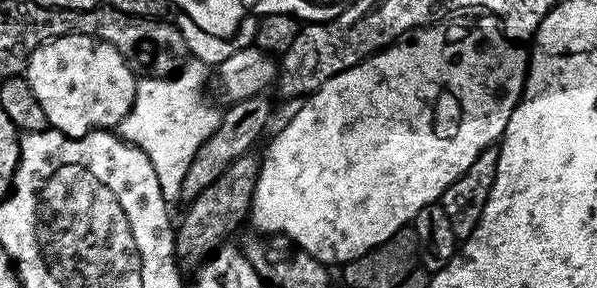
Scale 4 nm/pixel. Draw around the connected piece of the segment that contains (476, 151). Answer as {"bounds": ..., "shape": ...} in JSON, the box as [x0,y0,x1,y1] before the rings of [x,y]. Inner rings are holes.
{"bounds":[249,23,528,267],"shape":[[[435,23],[427,25],[421,29],[415,29],[413,33],[405,36],[400,41],[395,41],[393,45],[389,45],[386,49],[382,49],[379,53],[371,53],[369,57],[364,58],[360,63],[356,63],[356,67],[352,67],[348,71],[340,71],[332,79],[328,79],[328,83],[324,83],[317,89],[315,93],[309,94],[301,102],[302,105],[294,113],[294,118],[275,135],[270,141],[270,146],[266,149],[266,154],[261,154],[260,164],[258,167],[258,178],[256,179],[256,187],[254,188],[254,198],[250,204],[249,220],[254,221],[255,230],[261,231],[266,235],[281,235],[287,237],[288,240],[299,245],[304,251],[308,251],[308,255],[312,255],[317,261],[322,262],[327,267],[341,267],[346,262],[356,259],[360,255],[364,255],[368,251],[372,251],[376,247],[380,247],[388,239],[392,239],[392,235],[396,235],[396,231],[407,228],[413,222],[414,217],[421,208],[441,202],[444,191],[448,191],[448,187],[452,183],[456,183],[456,179],[460,179],[460,175],[464,175],[464,171],[468,171],[468,167],[472,167],[472,163],[476,163],[476,159],[483,153],[485,149],[491,148],[501,138],[502,133],[508,127],[508,119],[512,115],[512,111],[518,106],[519,99],[522,98],[522,88],[526,82],[526,67],[528,64],[528,53],[521,44],[515,43],[501,32],[497,24],[494,25],[442,25],[446,23]]]}

